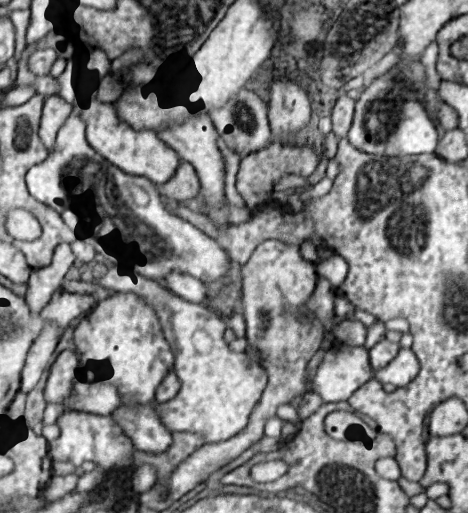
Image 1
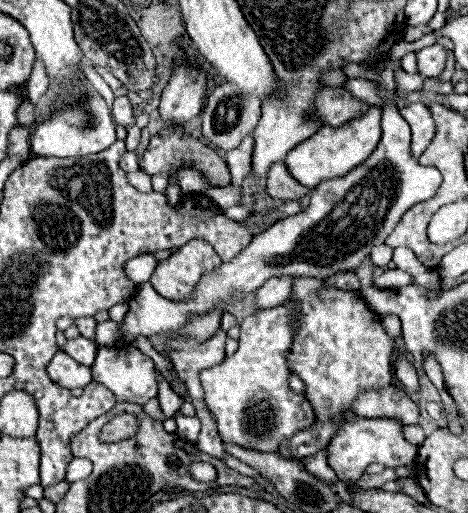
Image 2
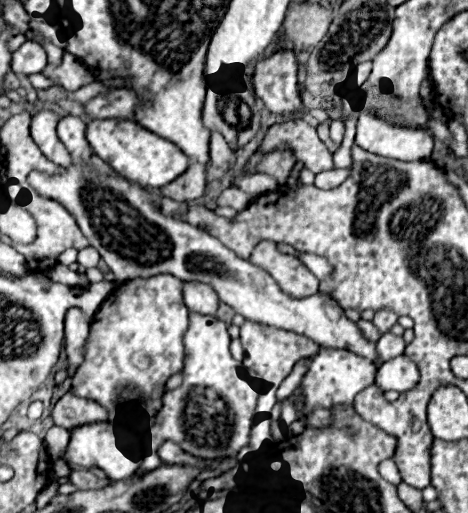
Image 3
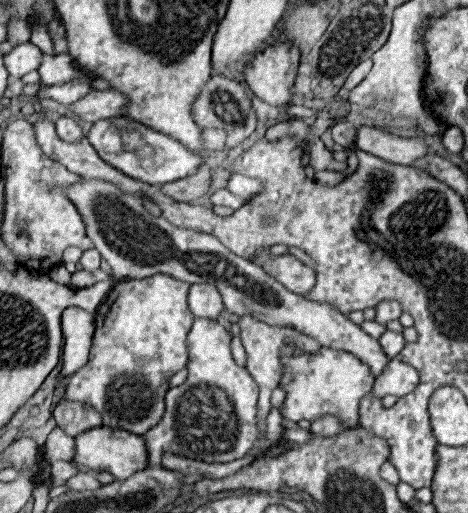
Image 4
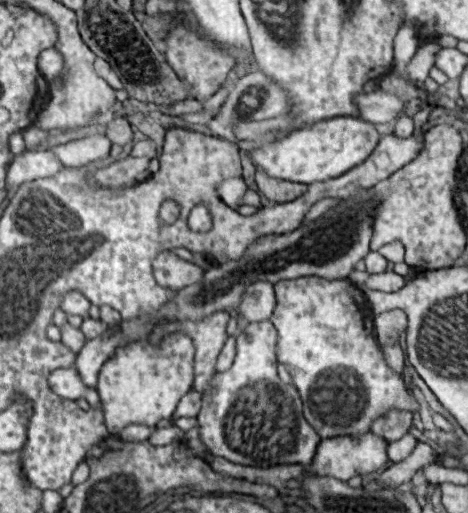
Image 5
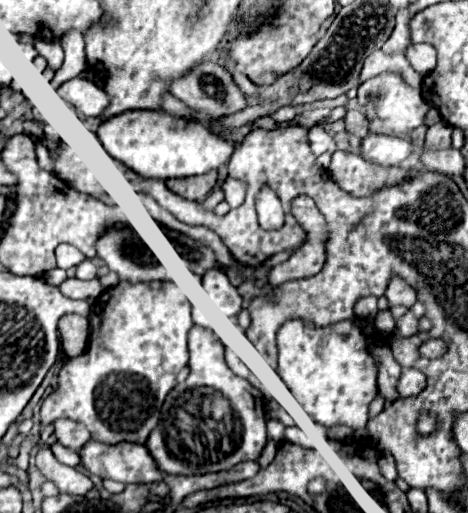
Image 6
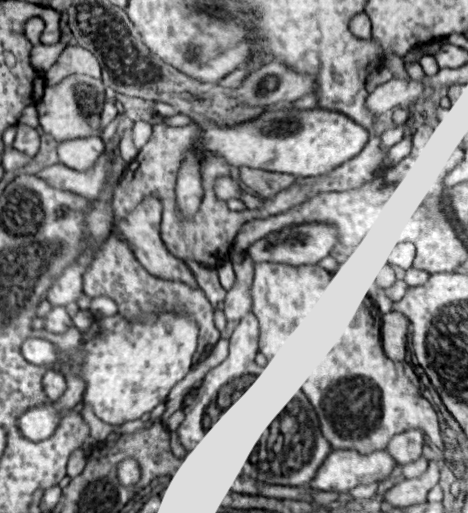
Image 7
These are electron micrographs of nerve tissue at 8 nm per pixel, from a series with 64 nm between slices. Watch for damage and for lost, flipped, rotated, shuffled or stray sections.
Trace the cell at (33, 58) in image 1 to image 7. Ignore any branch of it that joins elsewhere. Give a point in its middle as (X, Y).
(450, 57)

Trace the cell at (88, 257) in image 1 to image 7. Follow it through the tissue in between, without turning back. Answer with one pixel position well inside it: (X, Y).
(384, 277)

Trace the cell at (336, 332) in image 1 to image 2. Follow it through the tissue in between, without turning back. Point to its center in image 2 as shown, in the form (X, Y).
(106, 332)

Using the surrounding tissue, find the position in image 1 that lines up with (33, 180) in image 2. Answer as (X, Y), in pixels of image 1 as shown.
(434, 180)

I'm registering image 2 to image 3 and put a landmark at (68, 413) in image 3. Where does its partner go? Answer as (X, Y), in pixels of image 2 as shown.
(399, 413)

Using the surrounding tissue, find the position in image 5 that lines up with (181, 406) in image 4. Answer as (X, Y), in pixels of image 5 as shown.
(286, 406)

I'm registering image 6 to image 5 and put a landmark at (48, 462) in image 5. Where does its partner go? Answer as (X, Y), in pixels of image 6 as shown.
(425, 457)

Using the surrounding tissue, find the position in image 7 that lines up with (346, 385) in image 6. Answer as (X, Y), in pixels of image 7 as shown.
(119, 385)

